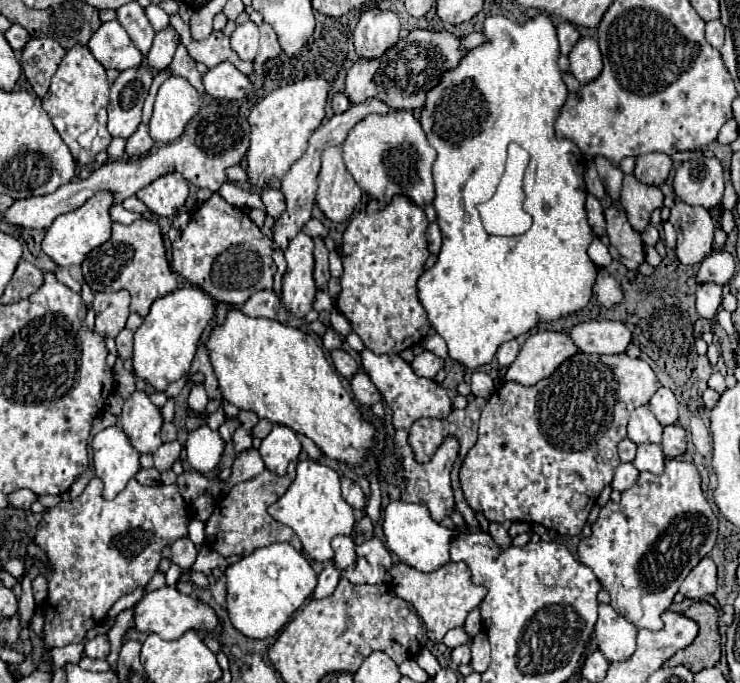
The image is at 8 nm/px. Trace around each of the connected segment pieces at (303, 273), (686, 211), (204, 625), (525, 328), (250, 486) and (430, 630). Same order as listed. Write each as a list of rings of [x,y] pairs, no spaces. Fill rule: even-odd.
[[[299,232],[285,250],[287,272],[283,276],[283,304],[291,314],[303,318],[311,310],[311,302],[317,294],[313,280],[313,240],[305,232]]]
[[[673,204],[669,222],[679,232],[675,254],[681,264],[695,266],[713,252],[713,222],[709,210]]]
[[[163,586],[159,590],[153,590],[149,594],[145,594],[135,606],[133,606],[133,628],[139,632],[155,632],[159,634],[163,640],[177,640],[179,636],[183,636],[187,630],[203,630],[203,632],[211,632],[215,628],[219,628],[219,620],[215,616],[215,612],[199,602],[193,596],[185,596],[181,594],[177,588],[173,586]]]
[[[547,14],[533,18],[523,26],[507,20],[505,16],[489,16],[483,22],[483,32],[489,42],[469,50],[457,70],[451,70],[445,78],[441,78],[441,82],[427,94],[427,104],[419,118],[429,144],[437,150],[437,160],[433,164],[433,206],[437,210],[443,246],[437,262],[421,274],[417,282],[417,296],[427,312],[431,328],[445,340],[449,358],[467,370],[477,370],[479,366],[489,364],[503,342],[527,334],[539,322],[555,322],[585,308],[591,300],[591,286],[597,276],[597,266],[587,256],[587,248],[595,236],[585,214],[587,190],[583,182],[583,156],[571,140],[557,138],[553,126],[567,98],[567,88],[557,66],[559,44],[555,26]],[[437,124],[443,124],[443,130],[449,128],[451,132],[437,134]],[[449,124],[479,124],[479,128],[475,128],[475,134],[461,136],[457,142],[451,142],[451,134],[455,132]],[[509,142],[515,142],[529,152],[521,190],[525,192],[523,208],[533,218],[533,226],[521,236],[501,238],[485,232],[477,204],[489,200],[493,194],[495,150],[503,150]]]
[[[295,462],[289,464],[285,476],[277,476],[277,474],[265,470],[257,478],[253,478],[249,482],[241,482],[239,486],[233,486],[231,492],[217,502],[211,518],[205,524],[209,548],[223,554],[225,558],[229,558],[233,554],[249,556],[253,550],[269,546],[273,542],[289,542],[295,550],[301,550],[301,542],[299,542],[297,534],[289,526],[277,522],[275,518],[271,518],[267,514],[267,506],[273,504],[275,500],[279,500],[287,492],[293,478],[295,478]]]
[[[401,562],[401,564],[393,566],[389,572],[393,576],[393,586],[395,586],[397,596],[401,596],[413,604],[413,608],[425,622],[427,636],[431,642],[441,642],[449,630],[461,628],[465,624],[467,614],[473,608],[477,608],[487,594],[487,590],[483,586],[477,586],[471,582],[471,574],[469,574],[469,568],[465,562],[447,562],[445,566],[441,566],[439,570],[429,572],[429,574],[423,574]]]

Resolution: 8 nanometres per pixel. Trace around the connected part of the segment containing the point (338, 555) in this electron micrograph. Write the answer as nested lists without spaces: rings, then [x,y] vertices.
[[[335,536],[331,544],[333,544],[333,550],[335,550],[333,562],[337,564],[337,568],[347,570],[349,566],[355,564],[357,556],[355,556],[355,542],[353,542],[351,536]]]

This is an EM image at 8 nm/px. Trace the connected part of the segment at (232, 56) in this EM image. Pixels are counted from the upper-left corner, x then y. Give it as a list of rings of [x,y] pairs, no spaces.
[[[179,14],[171,16],[171,26],[177,30],[177,34],[181,36],[181,44],[187,48],[189,56],[197,62],[203,62],[207,68],[213,68],[221,62],[231,62],[235,64],[235,68],[243,74],[251,74],[253,64],[251,62],[243,62],[229,46],[229,38],[223,32],[211,32],[209,38],[205,40],[193,40],[193,36],[189,34],[189,26],[179,18]]]

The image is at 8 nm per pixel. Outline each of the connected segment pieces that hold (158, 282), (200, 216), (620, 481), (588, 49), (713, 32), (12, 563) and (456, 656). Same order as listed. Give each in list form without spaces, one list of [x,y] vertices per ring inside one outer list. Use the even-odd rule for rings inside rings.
[[[135,220],[131,226],[113,224],[113,236],[103,246],[89,252],[83,262],[83,278],[93,292],[127,290],[131,294],[131,310],[147,316],[151,304],[177,288],[177,278],[167,262],[161,228],[151,220]]]
[[[215,192],[189,220],[181,238],[173,242],[175,272],[195,286],[201,286],[215,300],[233,306],[243,306],[251,294],[271,288],[275,276],[275,262],[271,238],[265,236],[249,216],[227,204]]]
[[[619,464],[619,468],[615,470],[615,478],[613,478],[611,486],[613,486],[613,490],[623,492],[635,484],[637,476],[639,476],[639,470],[633,464]]]
[[[579,38],[569,54],[569,72],[581,82],[587,84],[601,74],[601,52],[597,40],[593,38]]]
[[[713,20],[707,24],[707,42],[713,46],[713,48],[721,48],[723,46],[723,26],[719,20]]]
[[[11,558],[11,560],[5,564],[5,570],[7,570],[13,578],[21,580],[21,576],[25,574],[25,558]]]
[[[461,644],[461,646],[457,646],[457,648],[453,650],[451,658],[453,658],[453,666],[469,664],[469,662],[471,662],[471,648],[469,648],[469,644]]]

